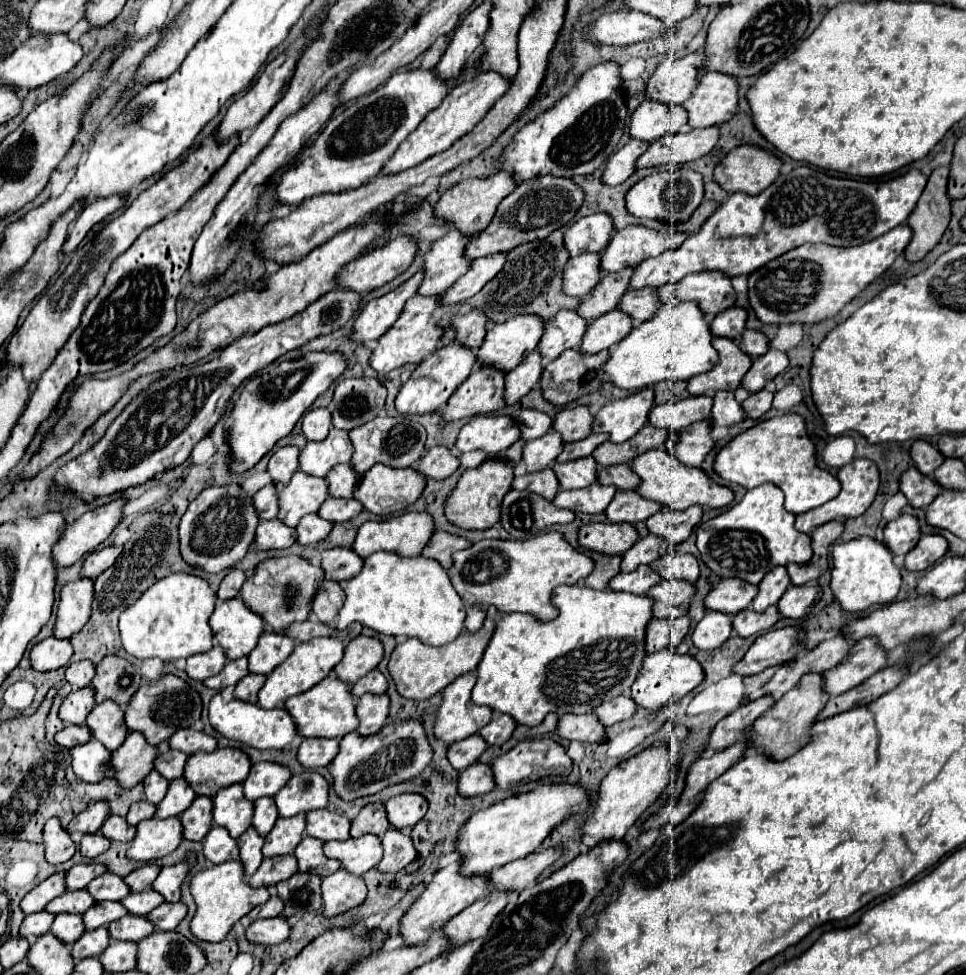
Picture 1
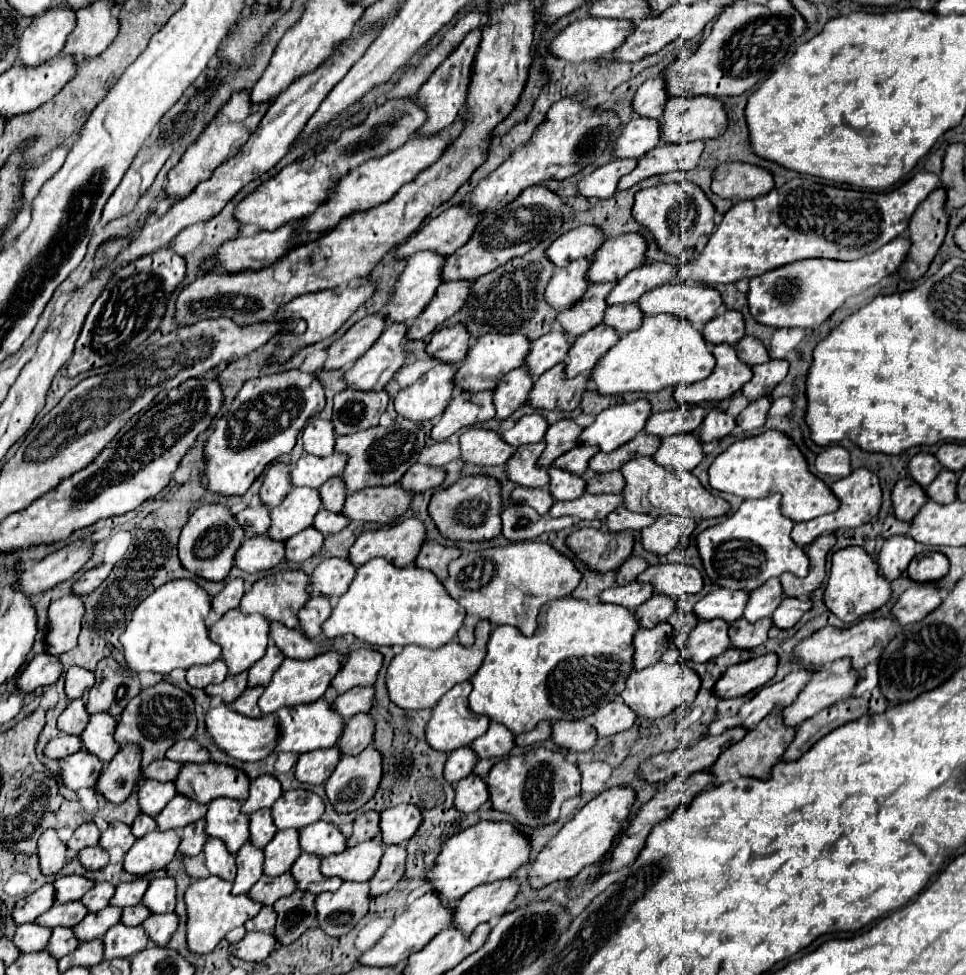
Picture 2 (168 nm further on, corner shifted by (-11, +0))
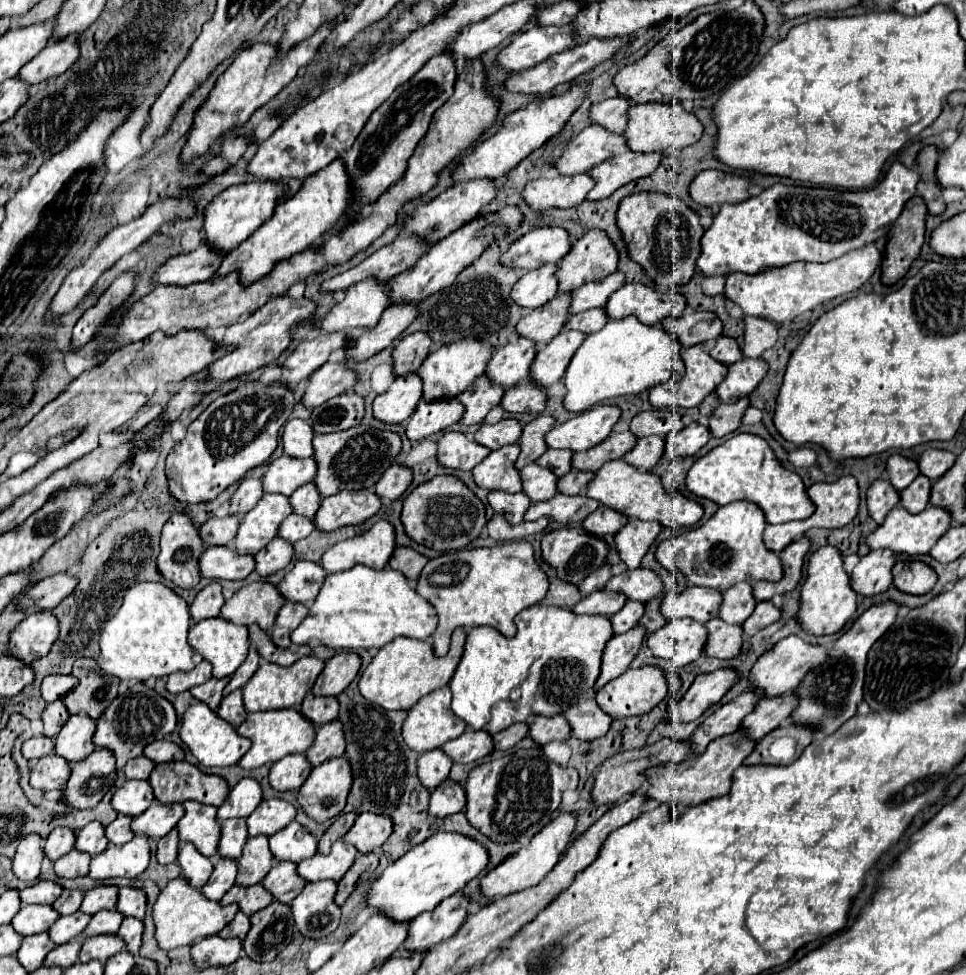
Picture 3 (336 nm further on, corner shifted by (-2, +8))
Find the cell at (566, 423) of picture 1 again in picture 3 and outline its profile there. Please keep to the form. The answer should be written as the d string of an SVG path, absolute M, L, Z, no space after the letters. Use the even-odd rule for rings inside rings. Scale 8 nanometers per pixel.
M539 415L537 419L533 419L531 423L527 423L523 427L523 435L521 435L521 455L515 463L515 467L523 469L529 463L535 463L545 451L547 451L547 443L545 443L545 435L555 427L555 417L551 415Z

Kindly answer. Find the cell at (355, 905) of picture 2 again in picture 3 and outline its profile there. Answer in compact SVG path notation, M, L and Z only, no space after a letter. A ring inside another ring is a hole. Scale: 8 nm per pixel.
M317 881L309 883L293 901L291 909L295 923L305 937L325 937L333 933L341 921L341 907L335 903L339 883Z

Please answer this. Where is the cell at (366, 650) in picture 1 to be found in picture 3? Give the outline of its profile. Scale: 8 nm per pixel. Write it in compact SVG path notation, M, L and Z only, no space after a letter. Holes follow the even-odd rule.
M353 651L335 653L313 685L315 695L339 695L359 673L361 657Z

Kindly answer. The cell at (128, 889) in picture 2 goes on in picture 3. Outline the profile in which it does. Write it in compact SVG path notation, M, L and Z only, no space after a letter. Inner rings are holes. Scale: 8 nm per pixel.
M99 885L99 887L85 891L81 911L95 915L95 911L101 911L101 909L115 909L117 899L119 899L119 887L117 885Z

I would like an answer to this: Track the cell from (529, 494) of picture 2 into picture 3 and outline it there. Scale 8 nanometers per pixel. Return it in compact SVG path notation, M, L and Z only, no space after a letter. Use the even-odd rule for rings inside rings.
M491 491L489 493L489 505L495 509L495 513L505 515L505 519L513 525L523 523L523 515L531 505L531 499L521 493L505 493L505 491Z

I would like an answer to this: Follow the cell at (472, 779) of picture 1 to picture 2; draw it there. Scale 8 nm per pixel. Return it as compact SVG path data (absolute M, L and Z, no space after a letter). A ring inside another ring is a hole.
M478 775L460 779L454 787L454 807L462 813L474 813L488 801L488 787Z

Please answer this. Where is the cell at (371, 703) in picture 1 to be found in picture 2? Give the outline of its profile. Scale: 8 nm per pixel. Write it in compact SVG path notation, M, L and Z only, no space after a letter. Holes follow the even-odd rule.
M360 713L360 715L354 715L352 719L346 719L340 741L336 743L340 753L344 755L362 753L372 743L372 735L374 735L372 725L374 723L372 723L372 717L368 717L368 713Z

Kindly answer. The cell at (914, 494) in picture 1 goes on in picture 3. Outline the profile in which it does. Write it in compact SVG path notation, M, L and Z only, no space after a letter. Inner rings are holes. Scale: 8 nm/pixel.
M879 479L875 481L869 491L867 491L867 507L869 507L869 515L875 519L875 523L883 523L883 519L887 517L887 513L891 511L891 507L899 505L901 495L899 491L891 485L889 479Z

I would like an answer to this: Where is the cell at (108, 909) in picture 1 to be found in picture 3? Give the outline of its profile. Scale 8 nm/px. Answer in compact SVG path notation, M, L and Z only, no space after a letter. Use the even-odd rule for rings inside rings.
M77 911L77 913L67 915L67 917L59 917L49 929L51 941L57 945L63 945L71 939L77 939L79 935L83 935L89 921L91 921L91 915L87 915L83 911Z

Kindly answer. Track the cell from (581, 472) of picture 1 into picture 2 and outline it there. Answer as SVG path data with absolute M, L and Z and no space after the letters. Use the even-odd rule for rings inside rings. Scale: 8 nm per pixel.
M550 467L548 475L550 475L548 491L554 497L554 501L570 501L570 499L578 499L580 495L584 495L586 481L582 477L576 477L556 467Z

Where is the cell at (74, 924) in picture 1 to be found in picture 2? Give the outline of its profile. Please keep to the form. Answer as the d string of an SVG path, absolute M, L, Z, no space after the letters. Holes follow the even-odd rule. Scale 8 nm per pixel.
M56 927L56 931L52 931L52 937L48 941L46 951L54 957L54 959L62 959L64 955L68 955L70 951L74 951L78 947L78 941L72 933L70 927Z

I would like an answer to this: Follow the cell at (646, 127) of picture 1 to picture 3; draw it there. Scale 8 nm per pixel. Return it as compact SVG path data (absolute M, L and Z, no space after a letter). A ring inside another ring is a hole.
M589 125L569 141L565 153L555 161L555 167L561 175L589 171L611 157L611 151L607 151L609 147L625 143L627 139L623 135L617 135L601 125Z

